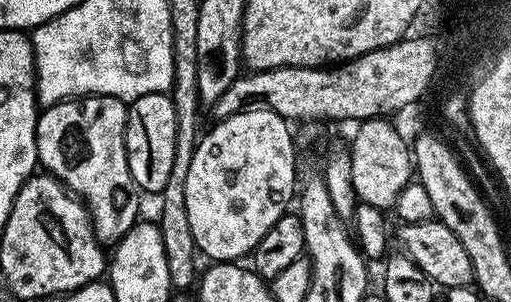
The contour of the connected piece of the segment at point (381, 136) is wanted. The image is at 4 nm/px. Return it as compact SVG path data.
M384 116L363 119L357 125L360 127L357 128L356 135L352 138L352 146L348 150L350 176L354 180L357 199L383 211L395 207L396 198L402 188L406 188L414 178L413 151L388 121Z

